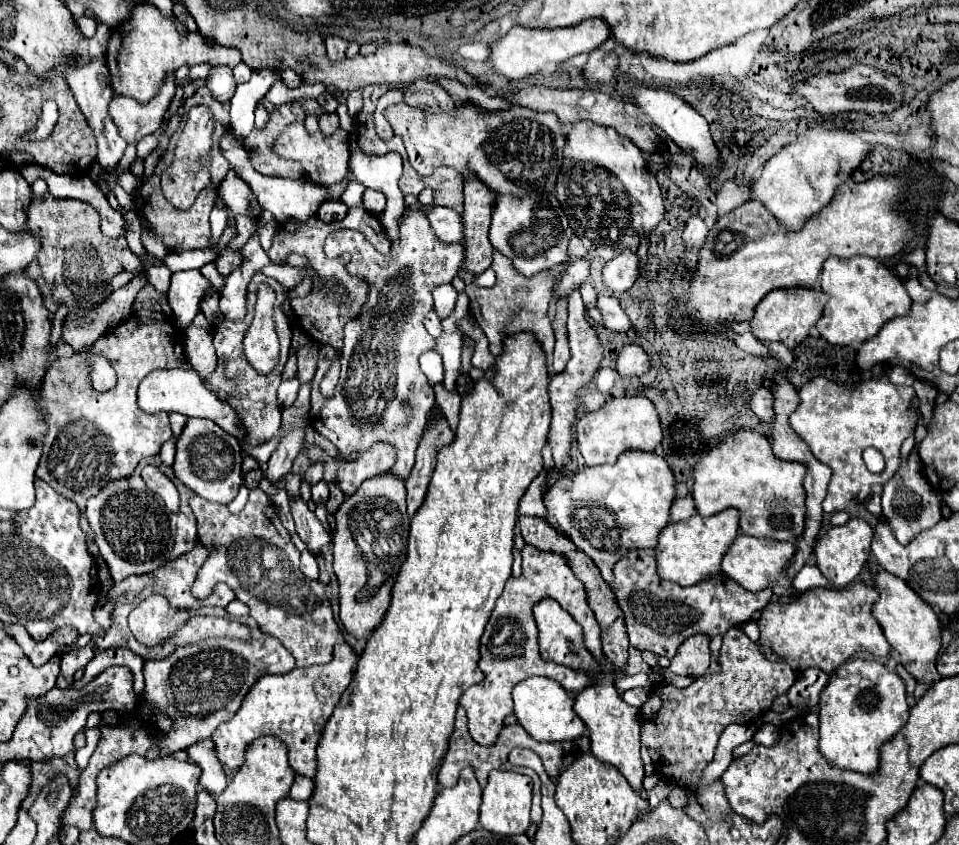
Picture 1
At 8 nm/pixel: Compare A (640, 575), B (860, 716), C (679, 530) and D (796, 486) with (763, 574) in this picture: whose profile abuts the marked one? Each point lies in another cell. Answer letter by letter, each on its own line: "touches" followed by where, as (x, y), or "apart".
A: touches (744, 588)
B: apart
C: touches (726, 551)
D: touches (766, 537)

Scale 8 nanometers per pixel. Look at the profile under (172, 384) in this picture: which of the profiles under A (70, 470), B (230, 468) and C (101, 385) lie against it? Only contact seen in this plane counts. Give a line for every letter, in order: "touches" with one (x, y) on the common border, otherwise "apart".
A: touches (144, 377)
B: touches (217, 424)
C: apart

